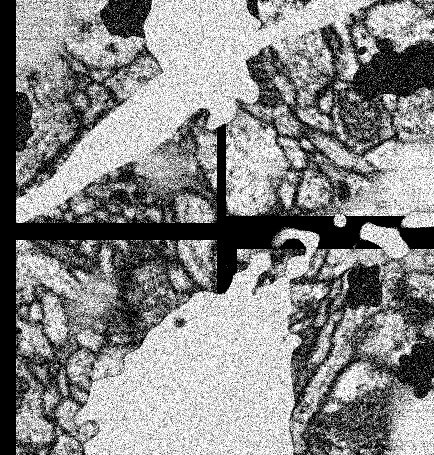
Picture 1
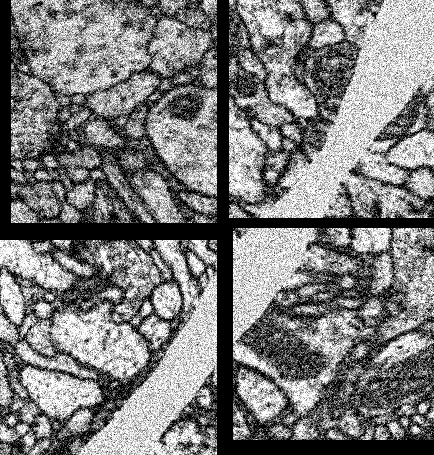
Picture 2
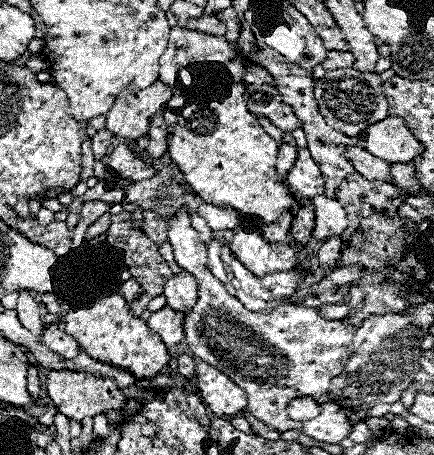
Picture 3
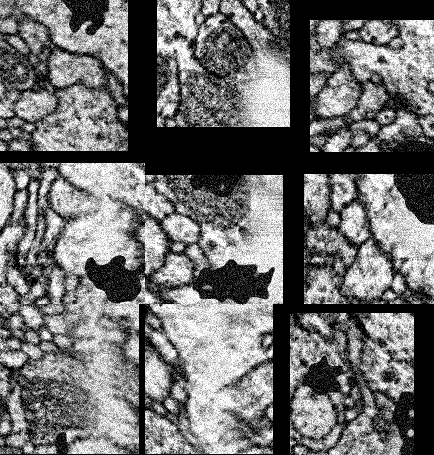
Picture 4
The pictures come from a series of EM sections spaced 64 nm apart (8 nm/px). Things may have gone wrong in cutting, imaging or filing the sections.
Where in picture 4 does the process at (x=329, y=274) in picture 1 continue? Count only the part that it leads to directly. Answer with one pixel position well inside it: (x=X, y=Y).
(x=179, y=228)

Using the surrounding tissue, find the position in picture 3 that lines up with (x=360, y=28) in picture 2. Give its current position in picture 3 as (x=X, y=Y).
(x=364, y=60)

